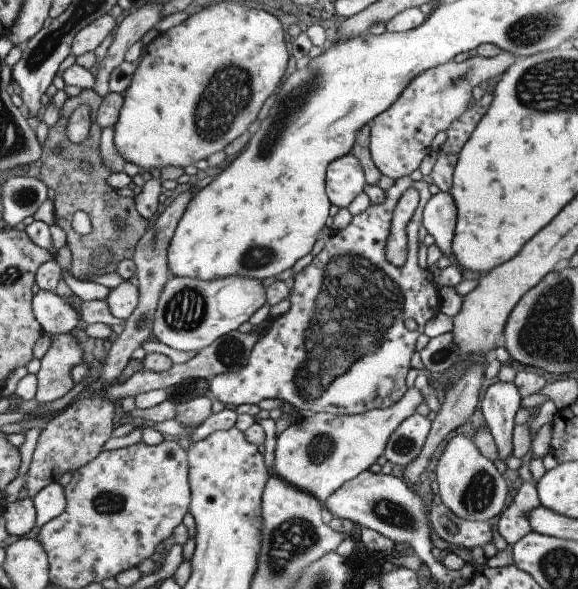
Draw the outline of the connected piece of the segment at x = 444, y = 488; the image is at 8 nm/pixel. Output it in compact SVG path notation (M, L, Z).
M454 434L448 440L436 462L435 480L440 502L462 520L488 522L500 514L508 496L508 488L500 472L476 450L472 439L466 436Z

